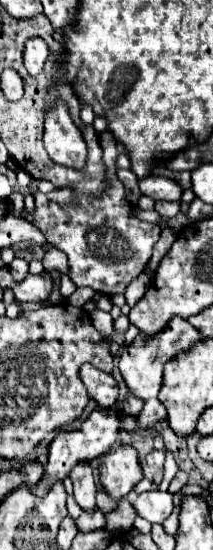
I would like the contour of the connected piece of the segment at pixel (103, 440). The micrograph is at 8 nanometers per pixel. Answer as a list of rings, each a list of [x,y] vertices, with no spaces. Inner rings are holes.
[[[96,409],[88,415],[88,419],[82,423],[82,427],[78,431],[60,431],[54,441],[50,443],[50,455],[48,455],[48,463],[44,467],[44,475],[40,479],[40,483],[32,489],[38,497],[46,495],[48,489],[58,483],[58,481],[64,481],[72,467],[80,465],[82,461],[84,463],[92,463],[96,461],[98,457],[102,457],[104,453],[108,453],[108,449],[112,449],[116,445],[116,439],[118,439],[118,431],[120,431],[120,419],[118,419],[118,413],[112,411],[110,415],[106,415],[102,409]]]

